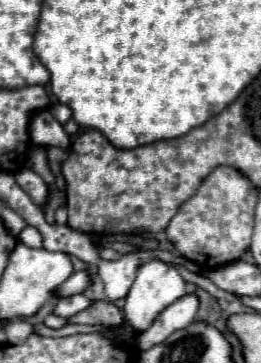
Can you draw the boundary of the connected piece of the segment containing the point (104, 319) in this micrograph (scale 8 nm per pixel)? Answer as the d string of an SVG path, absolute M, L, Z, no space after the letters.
M98 300L94 302L88 310L84 310L82 314L76 314L70 318L70 322L76 322L76 324L90 324L94 320L100 320L100 324L120 324L124 318L114 318L114 304L112 302L104 302L104 300Z

